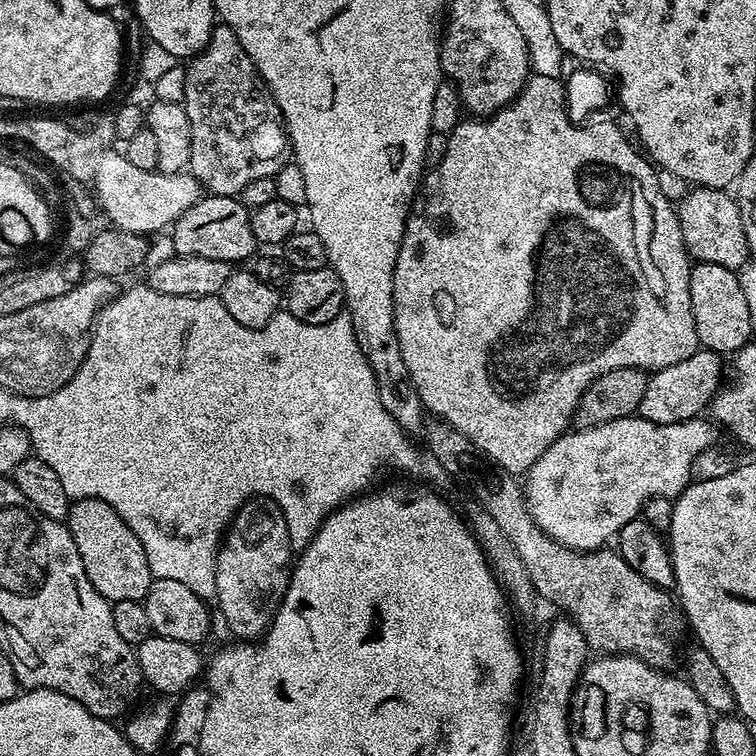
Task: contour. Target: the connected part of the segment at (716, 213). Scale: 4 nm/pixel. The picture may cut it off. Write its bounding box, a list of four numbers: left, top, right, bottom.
[676,187,749,270]

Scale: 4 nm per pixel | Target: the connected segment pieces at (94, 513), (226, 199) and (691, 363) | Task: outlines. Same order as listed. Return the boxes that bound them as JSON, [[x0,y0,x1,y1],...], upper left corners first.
[[66,498,154,604],[170,195,258,266],[640,350,726,424]]

